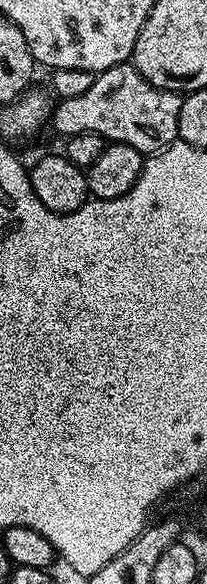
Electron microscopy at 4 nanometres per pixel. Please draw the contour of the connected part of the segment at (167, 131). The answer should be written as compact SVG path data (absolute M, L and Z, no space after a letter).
M121 64L101 70L93 77L90 88L82 96L70 96L55 103L50 126L63 136L94 132L108 142L130 144L130 148L147 156L165 150L177 141L178 112L183 97L175 90L163 90L151 86L135 66Z

